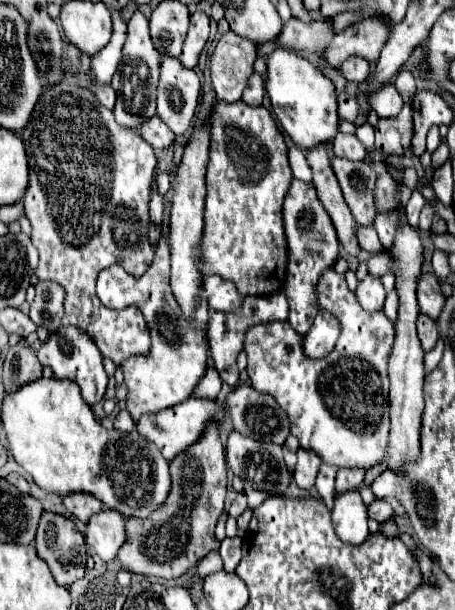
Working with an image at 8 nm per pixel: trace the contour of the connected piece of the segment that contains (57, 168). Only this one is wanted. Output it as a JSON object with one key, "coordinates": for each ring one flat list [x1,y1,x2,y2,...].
{"coordinates":[[70,78,50,86,50,92,40,94,28,124,20,132,30,168,30,182,22,202,32,224,32,242,40,254,36,276,40,280,60,282,60,286,66,290,62,324,88,332,102,356,110,358,114,364,122,364,122,360,128,356,148,352,148,324,136,306,110,310,100,304,96,296,96,278,104,268,114,264,120,264,132,276,142,276,152,264,154,250,148,244,148,202,156,154,138,132,116,124,112,110,104,108,92,96,92,92,80,88,82,86]]}

